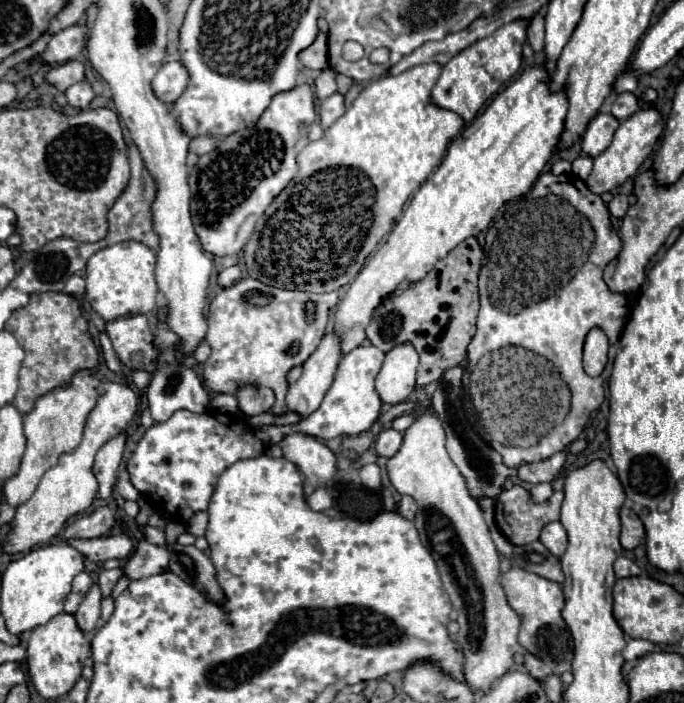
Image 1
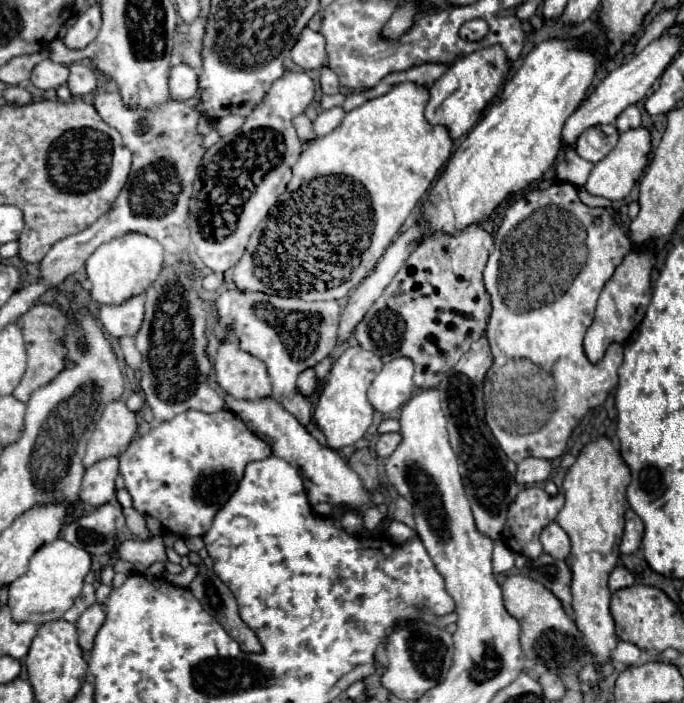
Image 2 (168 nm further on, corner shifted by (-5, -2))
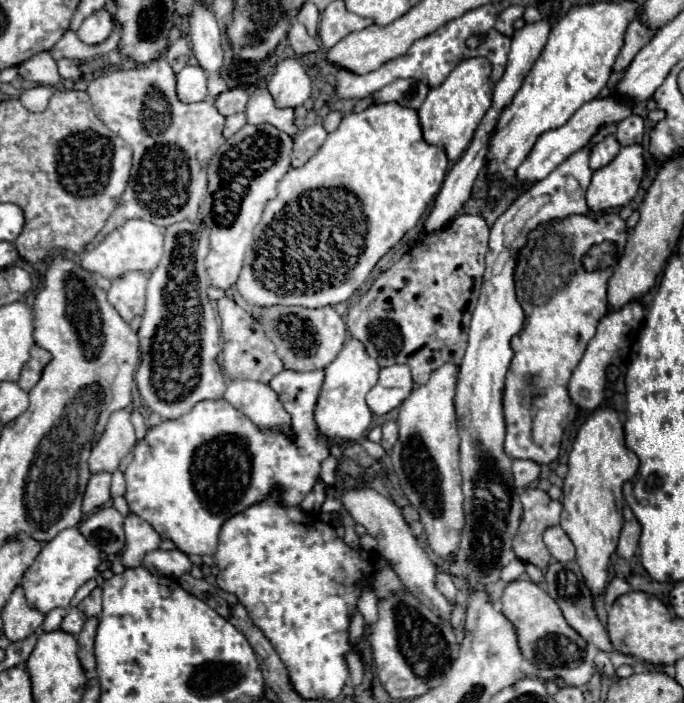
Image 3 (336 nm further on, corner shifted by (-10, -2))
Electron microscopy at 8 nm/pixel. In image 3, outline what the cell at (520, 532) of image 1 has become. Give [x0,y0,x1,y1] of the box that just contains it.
[512,488,562,570]

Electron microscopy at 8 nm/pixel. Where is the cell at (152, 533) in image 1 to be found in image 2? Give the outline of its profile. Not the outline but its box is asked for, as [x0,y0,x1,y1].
[123,508,153,540]

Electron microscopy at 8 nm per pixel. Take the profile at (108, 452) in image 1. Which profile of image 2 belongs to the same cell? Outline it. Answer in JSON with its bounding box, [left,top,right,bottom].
[81,456,119,506]

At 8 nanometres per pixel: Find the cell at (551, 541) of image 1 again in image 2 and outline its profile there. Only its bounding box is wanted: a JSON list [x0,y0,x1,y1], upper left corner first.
[541,522,571,560]

